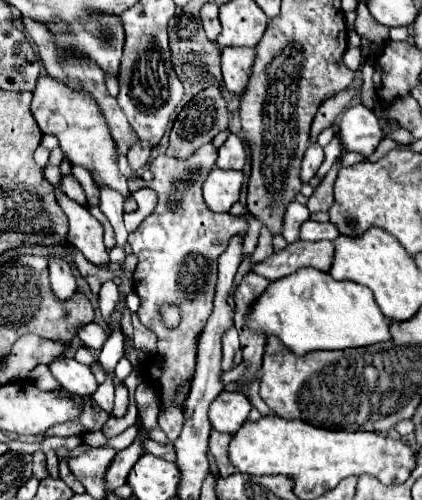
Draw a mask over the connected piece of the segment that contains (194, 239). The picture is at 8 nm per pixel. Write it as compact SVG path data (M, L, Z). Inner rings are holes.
M206 144L186 160L158 156L150 162L152 180L128 180L130 192L150 188L158 194L154 212L128 236L132 252L138 256L138 268L134 272L134 290L140 296L140 322L158 336L158 356L144 366L150 382L160 384L160 398L172 402L176 386L194 374L196 342L194 338L206 326L212 312L214 288L218 280L218 256L226 250L230 236L244 234L248 222L232 214L212 212L202 198L202 184L210 170L216 168L216 148ZM176 304L182 310L182 322L170 330L158 316L158 306Z

